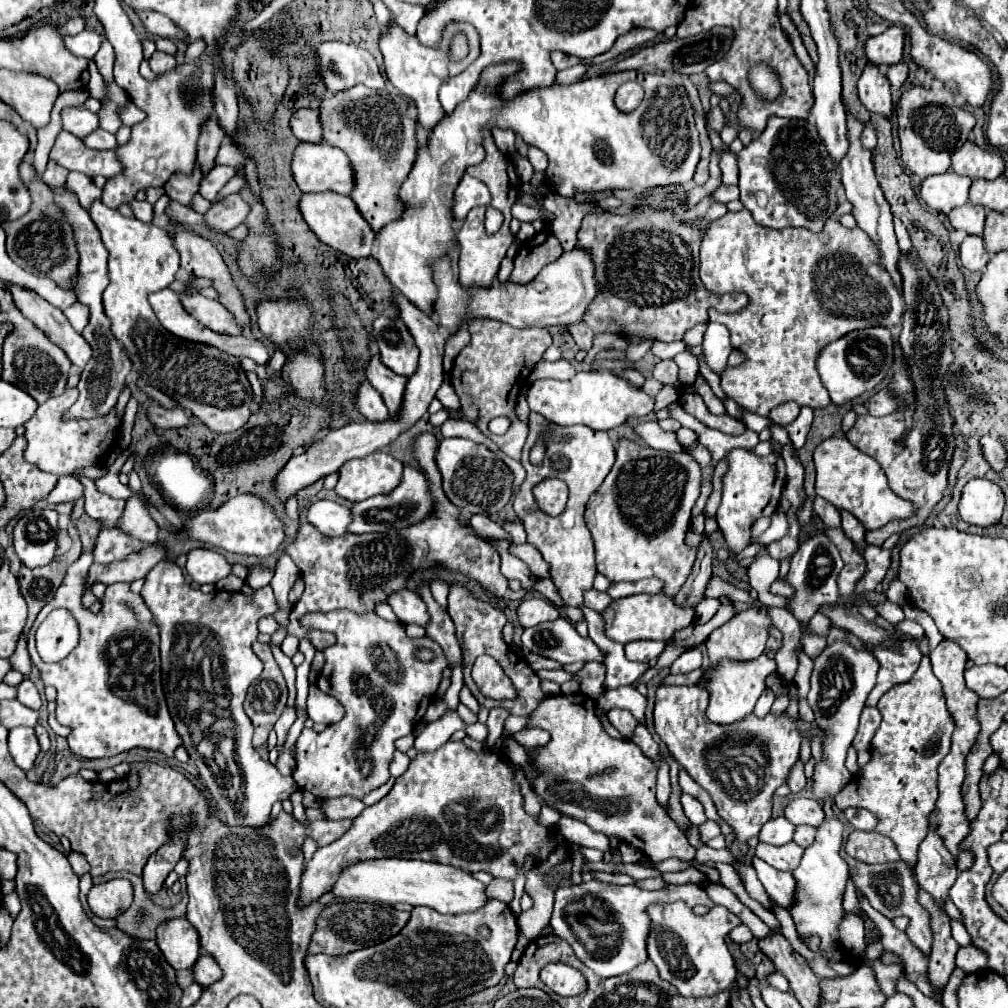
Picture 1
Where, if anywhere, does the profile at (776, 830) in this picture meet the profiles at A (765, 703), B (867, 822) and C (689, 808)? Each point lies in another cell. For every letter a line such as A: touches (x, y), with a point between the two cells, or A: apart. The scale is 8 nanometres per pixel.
A: apart
B: apart
C: apart

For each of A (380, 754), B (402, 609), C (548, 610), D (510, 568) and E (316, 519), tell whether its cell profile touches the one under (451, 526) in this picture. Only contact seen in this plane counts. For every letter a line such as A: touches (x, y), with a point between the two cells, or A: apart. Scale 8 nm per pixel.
A: touches (339, 609)
B: touches (392, 591)
C: touches (552, 603)
D: touches (500, 562)
E: touches (323, 533)

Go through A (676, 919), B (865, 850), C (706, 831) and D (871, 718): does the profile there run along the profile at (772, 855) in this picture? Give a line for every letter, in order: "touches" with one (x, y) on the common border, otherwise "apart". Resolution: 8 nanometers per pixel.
A: apart
B: apart
C: apart
D: apart

